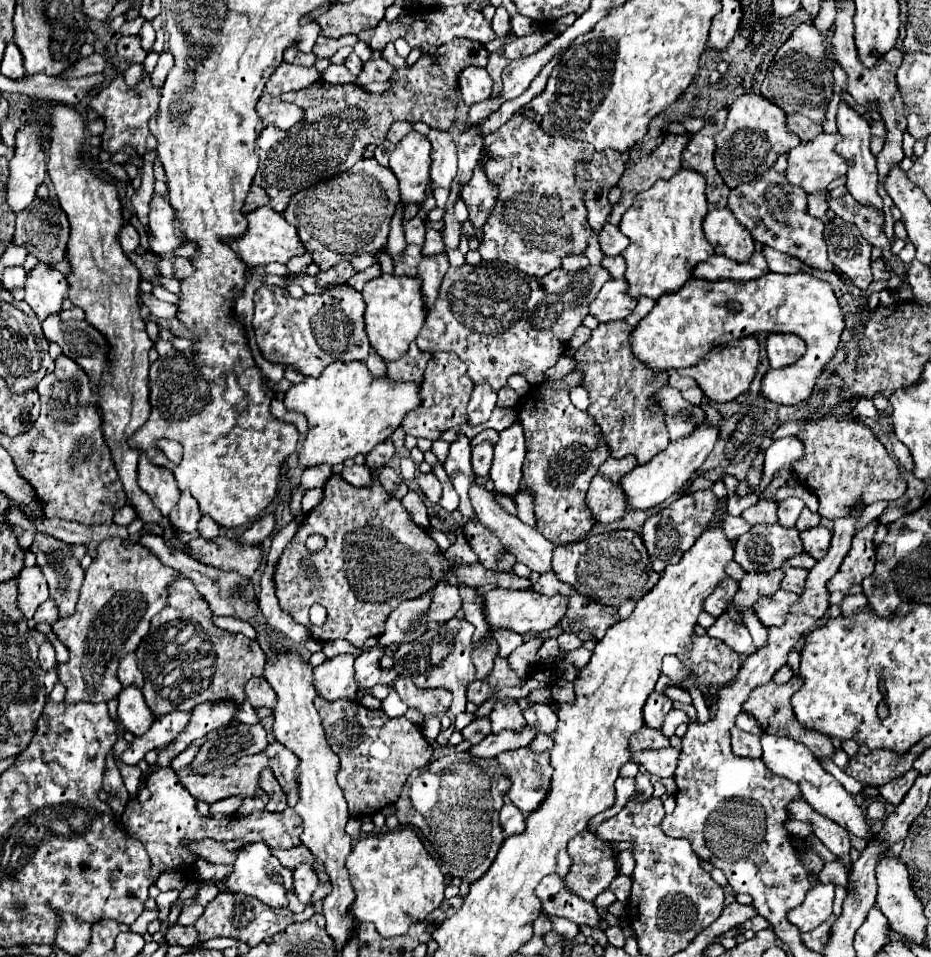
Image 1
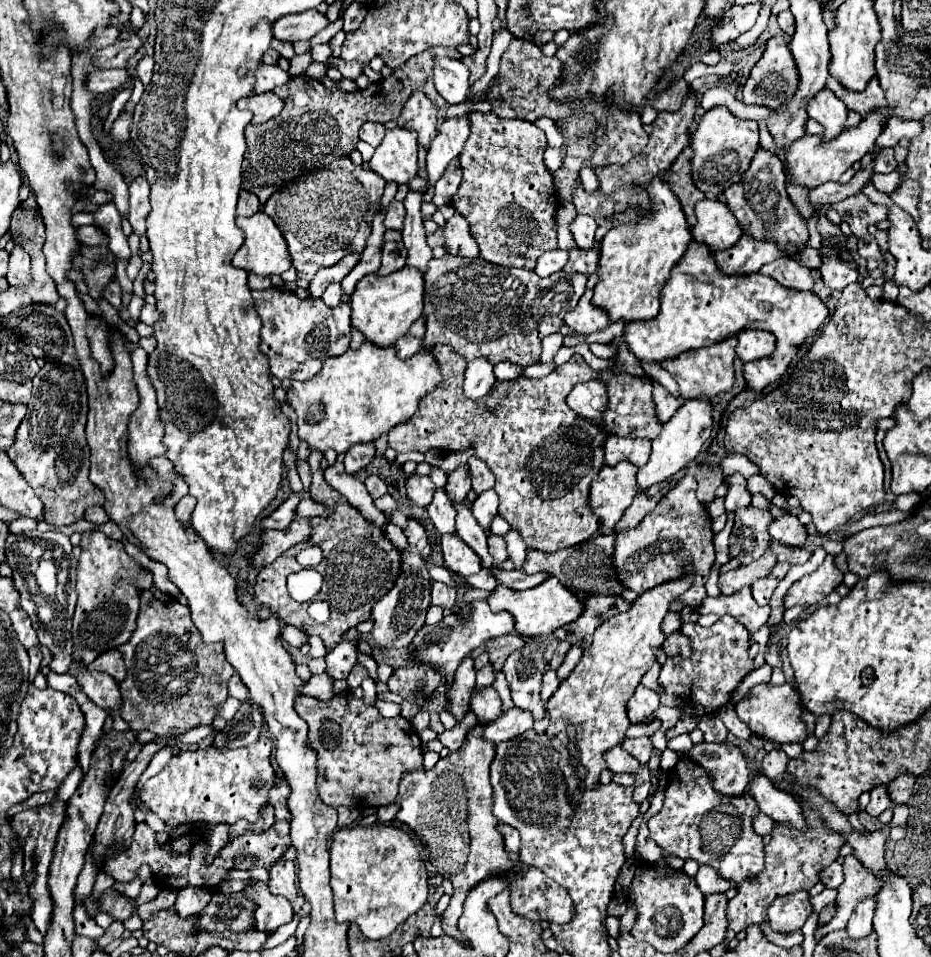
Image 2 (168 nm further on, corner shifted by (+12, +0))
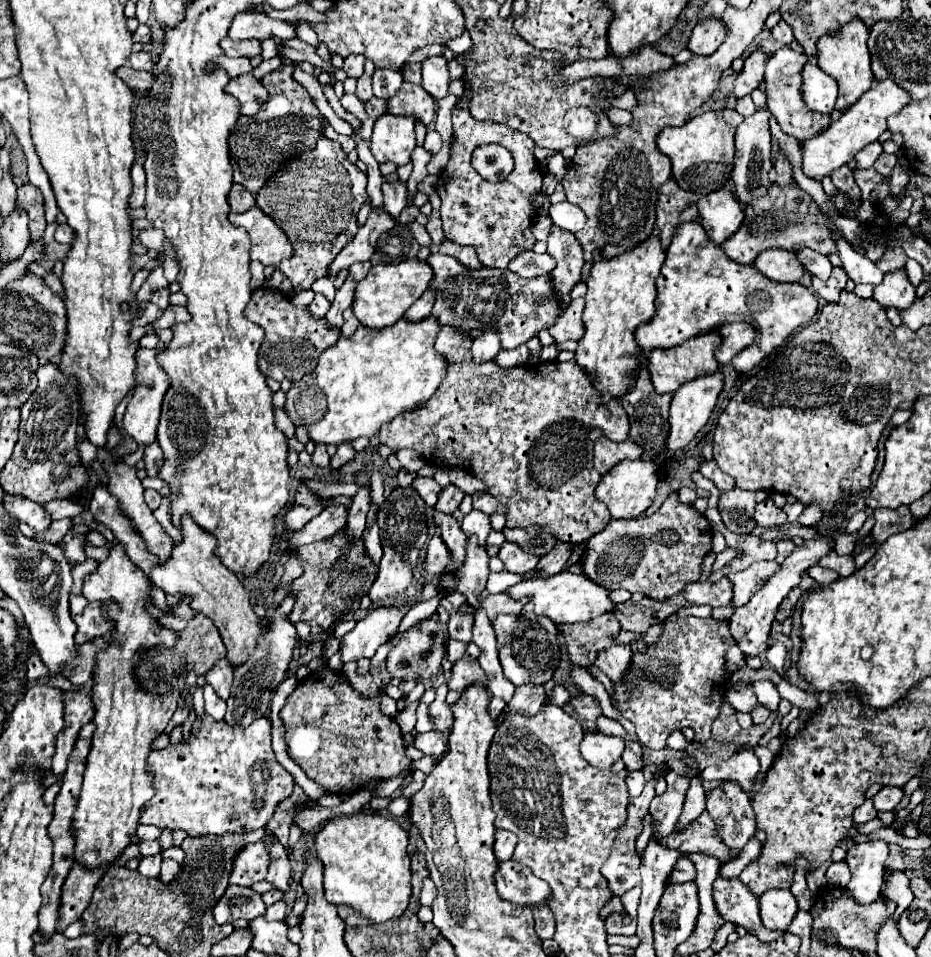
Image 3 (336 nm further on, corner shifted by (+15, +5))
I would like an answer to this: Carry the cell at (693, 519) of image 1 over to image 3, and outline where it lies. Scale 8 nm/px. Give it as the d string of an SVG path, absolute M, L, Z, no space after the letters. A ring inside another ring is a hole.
M672 491L654 515L610 521L604 531L596 533L586 545L584 573L608 591L638 591L664 601L700 579L700 567L710 549L712 527L708 519L692 505L682 503L678 491Z

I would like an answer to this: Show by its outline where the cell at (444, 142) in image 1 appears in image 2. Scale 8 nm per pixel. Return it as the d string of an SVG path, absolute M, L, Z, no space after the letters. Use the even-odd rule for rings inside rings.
M415 90L415 94L411 94L411 98L405 102L397 124L401 128L415 130L419 134L419 144L429 148L431 138L435 138L437 134L437 114L439 108L435 108L421 90Z

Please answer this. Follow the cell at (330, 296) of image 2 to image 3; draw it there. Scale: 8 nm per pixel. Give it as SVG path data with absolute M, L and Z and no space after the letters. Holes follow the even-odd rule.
M318 293L318 295L314 297L314 301L308 305L308 309L310 309L312 313L320 313L320 317L324 317L324 313L328 313L328 305L330 305L330 301L328 301L322 293Z

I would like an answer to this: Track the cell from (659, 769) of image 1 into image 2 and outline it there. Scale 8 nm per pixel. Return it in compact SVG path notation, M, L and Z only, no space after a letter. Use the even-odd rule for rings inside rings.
M613 746L611 750L607 750L607 756L605 756L605 762L607 762L607 768L611 772L629 772L629 774L637 774L643 766L631 758L621 746Z

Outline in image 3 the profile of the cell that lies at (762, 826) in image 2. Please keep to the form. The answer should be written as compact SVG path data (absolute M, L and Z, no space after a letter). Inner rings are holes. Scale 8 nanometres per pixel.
M724 781L722 785L706 791L706 809L720 825L718 835L736 853L756 833L756 815L752 801L738 781Z

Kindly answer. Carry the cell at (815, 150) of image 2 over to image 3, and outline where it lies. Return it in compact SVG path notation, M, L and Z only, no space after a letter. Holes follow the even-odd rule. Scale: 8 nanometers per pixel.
M894 81L874 83L870 91L866 91L838 121L830 123L830 127L822 129L818 135L802 141L802 171L810 179L822 179L830 175L834 169L842 167L850 159L856 157L860 149L878 141L878 137L886 131L886 119L892 113L898 113L904 105L910 103L908 91L900 89Z

